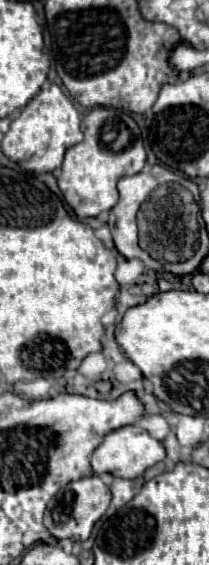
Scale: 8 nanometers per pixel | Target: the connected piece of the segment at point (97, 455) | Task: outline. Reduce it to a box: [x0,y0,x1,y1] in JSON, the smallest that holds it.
[91,426,165,478]

